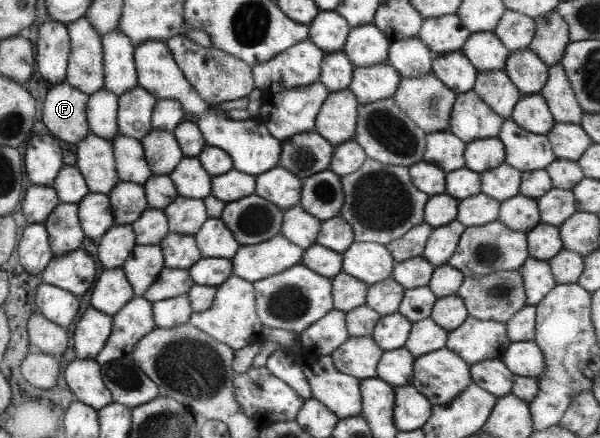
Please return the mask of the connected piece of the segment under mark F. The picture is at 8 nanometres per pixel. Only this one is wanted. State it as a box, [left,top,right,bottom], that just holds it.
[41,82,88,145]

